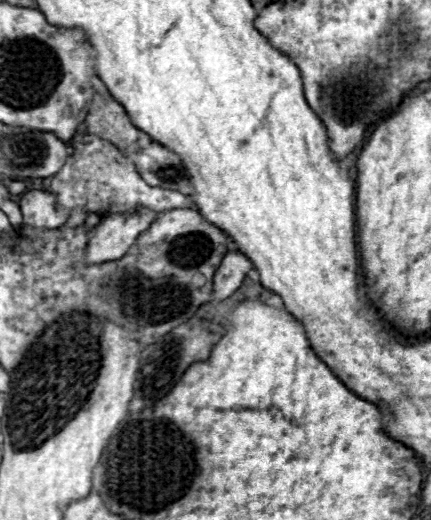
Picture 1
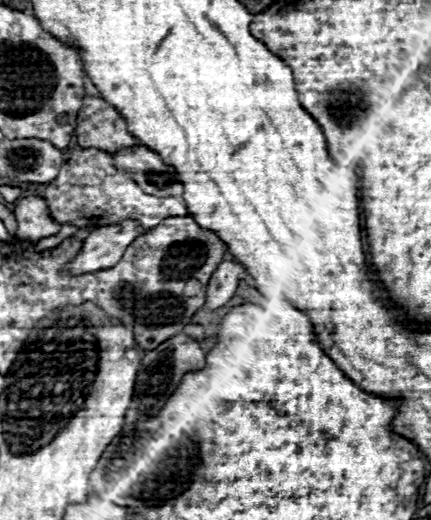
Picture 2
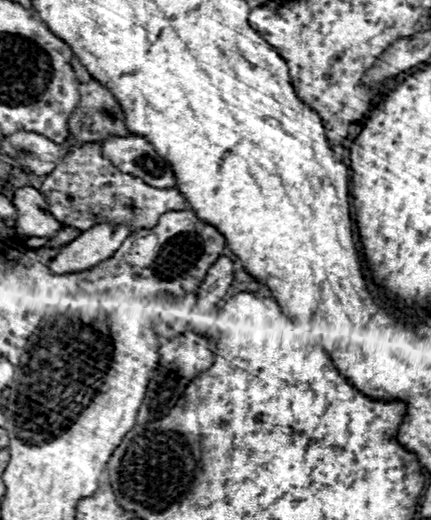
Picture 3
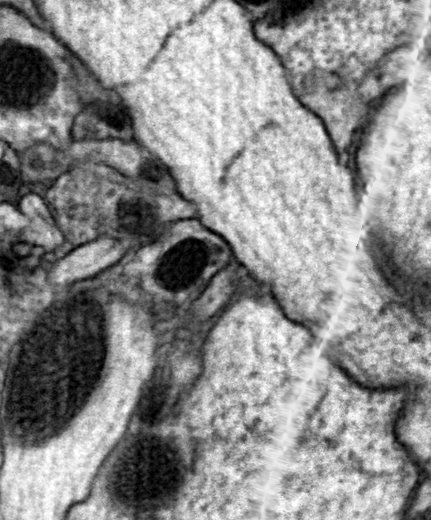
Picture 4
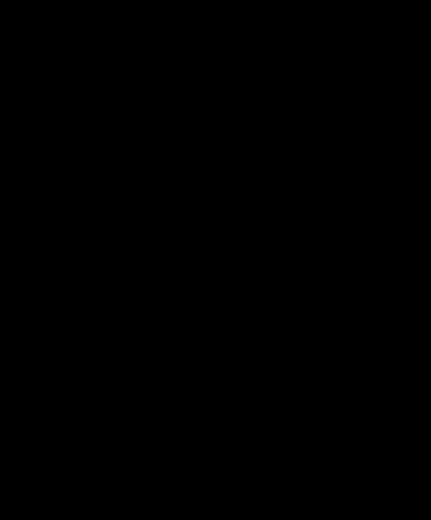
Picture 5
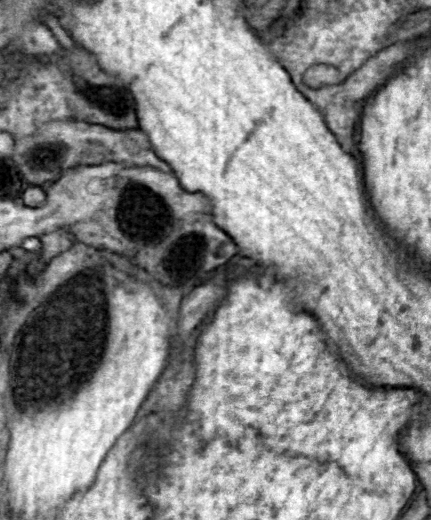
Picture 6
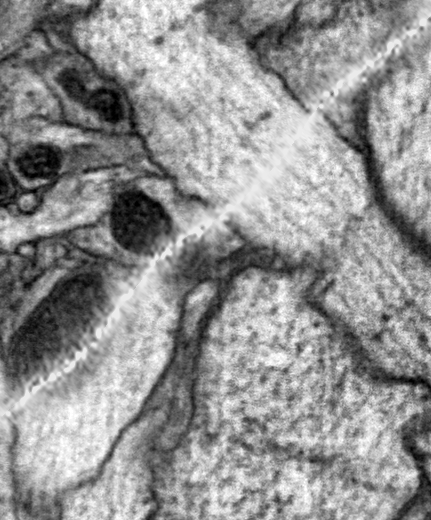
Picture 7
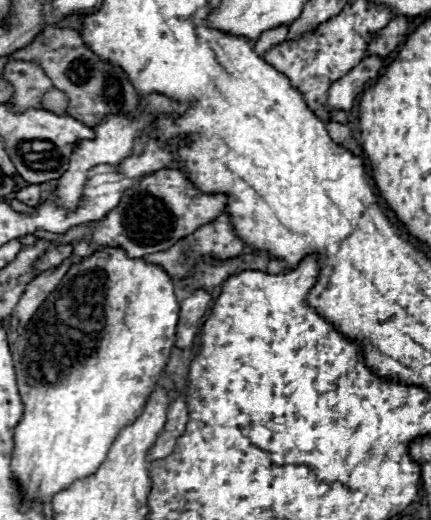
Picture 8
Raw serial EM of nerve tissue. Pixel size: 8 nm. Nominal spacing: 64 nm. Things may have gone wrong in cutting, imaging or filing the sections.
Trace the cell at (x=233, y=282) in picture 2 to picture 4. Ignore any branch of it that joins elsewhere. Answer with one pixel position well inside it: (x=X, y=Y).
(x=219, y=291)

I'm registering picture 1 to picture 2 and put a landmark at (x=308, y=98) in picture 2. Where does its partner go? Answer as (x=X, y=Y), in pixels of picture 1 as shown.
(x=312, y=92)

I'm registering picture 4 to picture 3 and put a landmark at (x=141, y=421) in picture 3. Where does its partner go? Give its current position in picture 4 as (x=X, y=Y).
(x=133, y=427)

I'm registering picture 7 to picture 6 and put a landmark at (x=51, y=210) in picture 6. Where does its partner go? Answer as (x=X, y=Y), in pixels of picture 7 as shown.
(x=46, y=215)

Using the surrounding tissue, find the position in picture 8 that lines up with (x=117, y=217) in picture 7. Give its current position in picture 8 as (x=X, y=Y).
(x=122, y=211)

